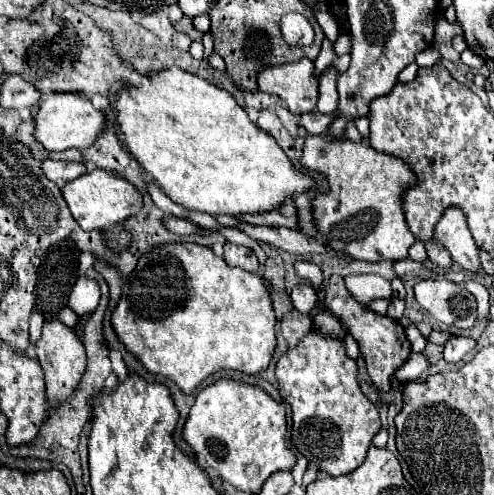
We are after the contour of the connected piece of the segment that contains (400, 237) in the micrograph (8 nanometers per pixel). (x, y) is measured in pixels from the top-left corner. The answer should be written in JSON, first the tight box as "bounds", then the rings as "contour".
{"bounds":[301,136,417,262],"contour":[[[307,136],[301,164],[329,178],[331,192],[327,196],[317,196],[313,208],[317,228],[327,236],[327,244],[331,244],[333,250],[341,250],[353,260],[367,262],[407,258],[407,250],[417,240],[403,212],[403,196],[409,186],[417,184],[417,176],[407,162],[373,150],[365,140],[351,142],[347,138]]]}

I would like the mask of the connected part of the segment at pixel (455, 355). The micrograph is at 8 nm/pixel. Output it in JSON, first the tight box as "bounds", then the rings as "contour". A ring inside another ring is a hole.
{"bounds":[443,336,475,362],"contour":[[[457,336],[457,338],[451,338],[447,344],[445,344],[445,352],[443,352],[443,358],[447,362],[461,362],[473,348],[475,348],[475,340],[473,338],[463,338],[463,336]]]}

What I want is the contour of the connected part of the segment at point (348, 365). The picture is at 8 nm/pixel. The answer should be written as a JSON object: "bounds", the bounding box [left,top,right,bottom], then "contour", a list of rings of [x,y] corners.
{"bounds":[275,330,381,476],"contour":[[[317,330],[305,334],[303,340],[295,348],[291,348],[287,354],[283,354],[277,362],[275,374],[279,380],[279,394],[287,404],[291,404],[291,412],[293,412],[291,440],[295,448],[309,462],[315,462],[329,476],[349,474],[351,470],[361,466],[373,436],[381,430],[379,412],[375,404],[361,392],[359,382],[357,382],[357,372],[359,372],[357,362],[347,356],[343,340],[325,336]]]}

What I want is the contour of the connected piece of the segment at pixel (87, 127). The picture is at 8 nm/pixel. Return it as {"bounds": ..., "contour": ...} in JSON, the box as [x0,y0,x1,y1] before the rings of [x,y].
{"bounds":[35,92,107,150],"contour":[[[55,92],[49,94],[35,116],[35,136],[47,150],[67,150],[67,148],[89,148],[95,146],[97,138],[103,134],[107,122],[105,110],[93,108],[91,100],[79,92]]]}

